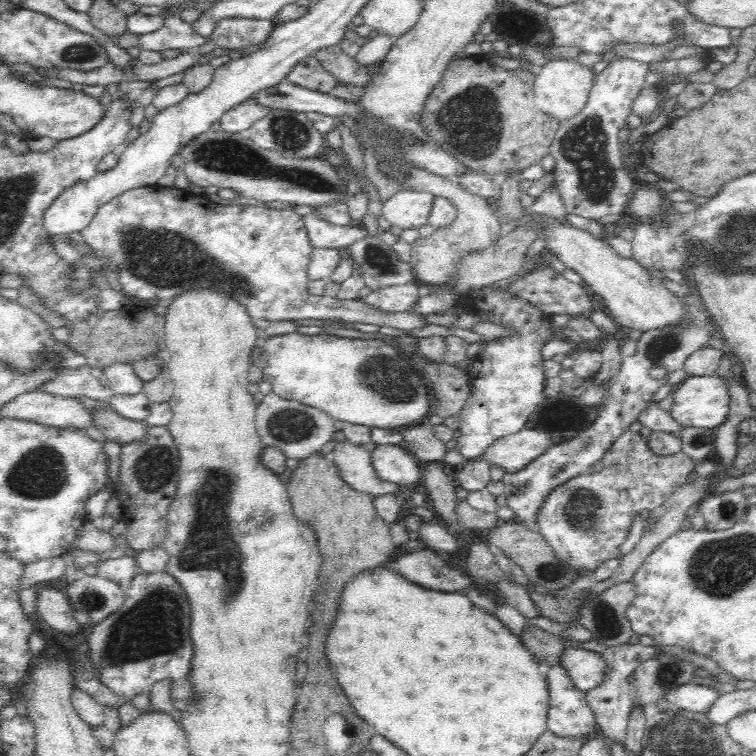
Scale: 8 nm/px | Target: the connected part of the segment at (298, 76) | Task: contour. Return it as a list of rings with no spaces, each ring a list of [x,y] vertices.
[[[315,56],[302,59],[290,70],[286,79],[296,86],[321,93],[328,93],[334,86],[339,84],[336,77],[326,71]]]

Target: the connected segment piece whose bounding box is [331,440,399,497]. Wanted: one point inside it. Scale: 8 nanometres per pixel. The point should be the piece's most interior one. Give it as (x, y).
(355, 467)

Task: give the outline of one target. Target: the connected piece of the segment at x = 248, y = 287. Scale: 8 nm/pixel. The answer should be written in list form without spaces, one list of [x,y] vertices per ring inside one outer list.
[[[154,184],[122,192],[120,196],[100,206],[92,222],[76,238],[92,248],[93,252],[104,255],[114,263],[118,288],[128,298],[138,297],[145,302],[150,299],[172,300],[188,289],[216,288],[240,301],[254,320],[265,318],[271,323],[278,320],[331,320],[387,326],[404,331],[404,334],[428,325],[423,316],[415,312],[382,312],[360,301],[360,298],[338,300],[338,297],[308,293],[308,266],[313,248],[303,216],[292,209],[241,205],[240,202],[220,205],[211,202],[207,195]]]

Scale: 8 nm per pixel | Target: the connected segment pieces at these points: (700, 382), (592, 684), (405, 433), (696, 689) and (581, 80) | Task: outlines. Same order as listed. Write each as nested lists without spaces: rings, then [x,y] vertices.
[[[692,376],[674,387],[674,402],[669,411],[672,419],[681,427],[717,429],[728,416],[730,395],[723,378],[713,376]]]
[[[565,647],[559,665],[568,673],[572,684],[583,693],[596,688],[606,672],[606,663],[600,653],[577,647]]]
[[[427,421],[408,425],[402,430],[403,446],[422,463],[443,461],[447,450],[445,444],[434,436],[432,425]]]
[[[694,683],[683,684],[664,694],[664,700],[671,706],[698,713],[703,713],[706,708],[712,707],[718,698],[720,693],[716,688]]]
[[[574,58],[546,59],[544,66],[537,68],[533,86],[534,107],[557,121],[574,118],[582,112],[591,91],[595,74],[590,67],[580,65]]]

